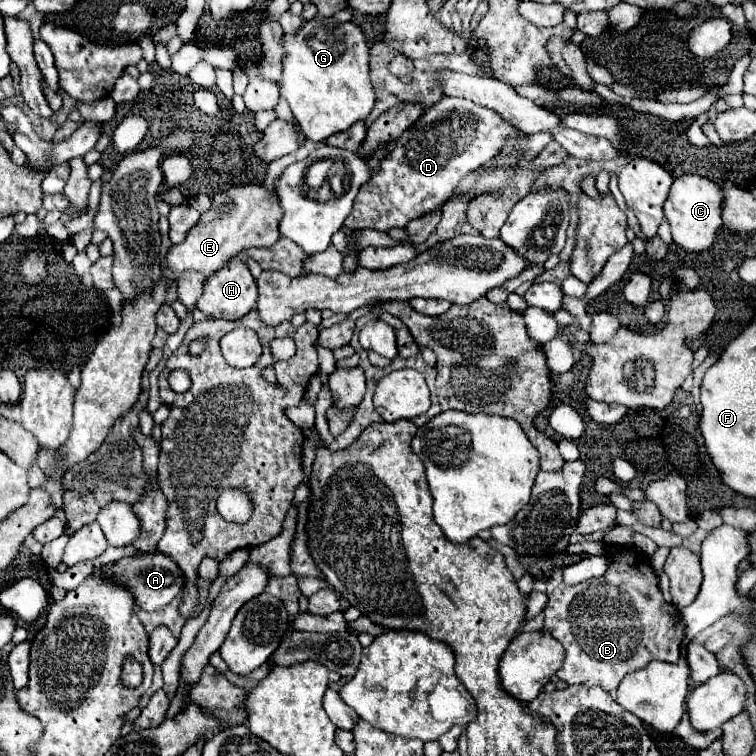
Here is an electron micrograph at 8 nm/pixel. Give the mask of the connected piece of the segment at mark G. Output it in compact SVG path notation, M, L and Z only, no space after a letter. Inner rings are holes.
M315 17L303 25L299 35L285 35L283 45L281 95L287 99L307 139L315 143L325 141L369 117L375 105L375 91L369 77L369 45L355 23Z

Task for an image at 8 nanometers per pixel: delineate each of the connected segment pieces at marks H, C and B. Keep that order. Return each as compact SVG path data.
M235 257L221 271L217 271L215 275L209 277L209 283L205 283L205 287L203 287L201 299L197 301L197 309L201 313L205 313L207 317L213 317L213 319L237 321L237 319L245 317L251 309L255 309L255 303L257 303L255 279L249 273L247 263L243 259L239 259L239 257Z
M681 175L673 181L669 197L663 205L665 219L671 225L673 241L685 251L705 251L715 241L715 235L721 227L721 189L701 175Z
M609 547L609 571L605 577L589 579L579 585L557 587L545 605L545 629L553 633L565 647L565 663L557 677L569 685L599 685L605 691L615 691L627 673L643 669L649 661L677 663L681 657L681 643L685 639L685 623L679 609L667 603L657 585L657 575L647 565L647 557L637 551Z

